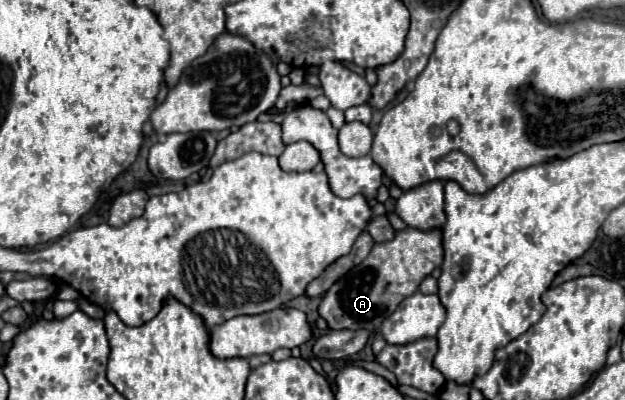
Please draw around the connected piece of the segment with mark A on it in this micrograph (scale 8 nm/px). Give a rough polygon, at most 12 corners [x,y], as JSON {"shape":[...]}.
{"shape":[[403,228],[323,296],[331,330],[377,330],[443,262]]}

